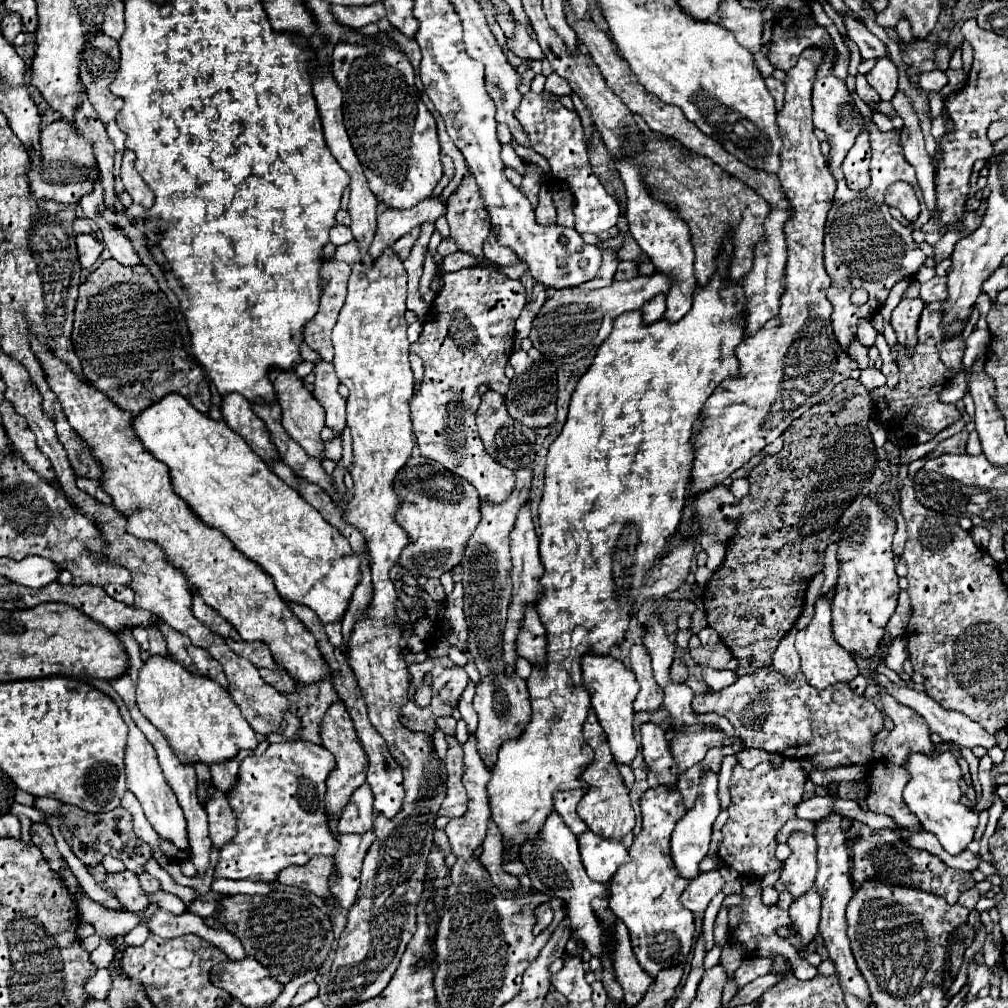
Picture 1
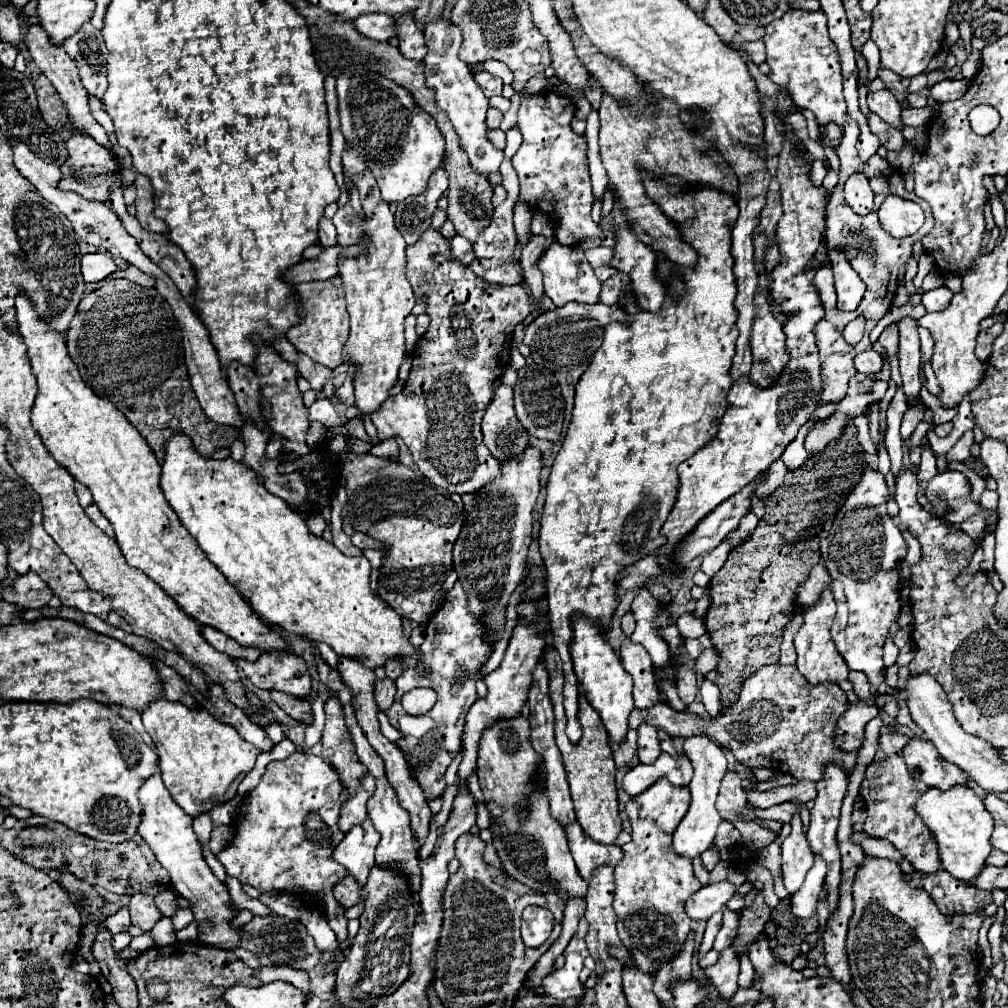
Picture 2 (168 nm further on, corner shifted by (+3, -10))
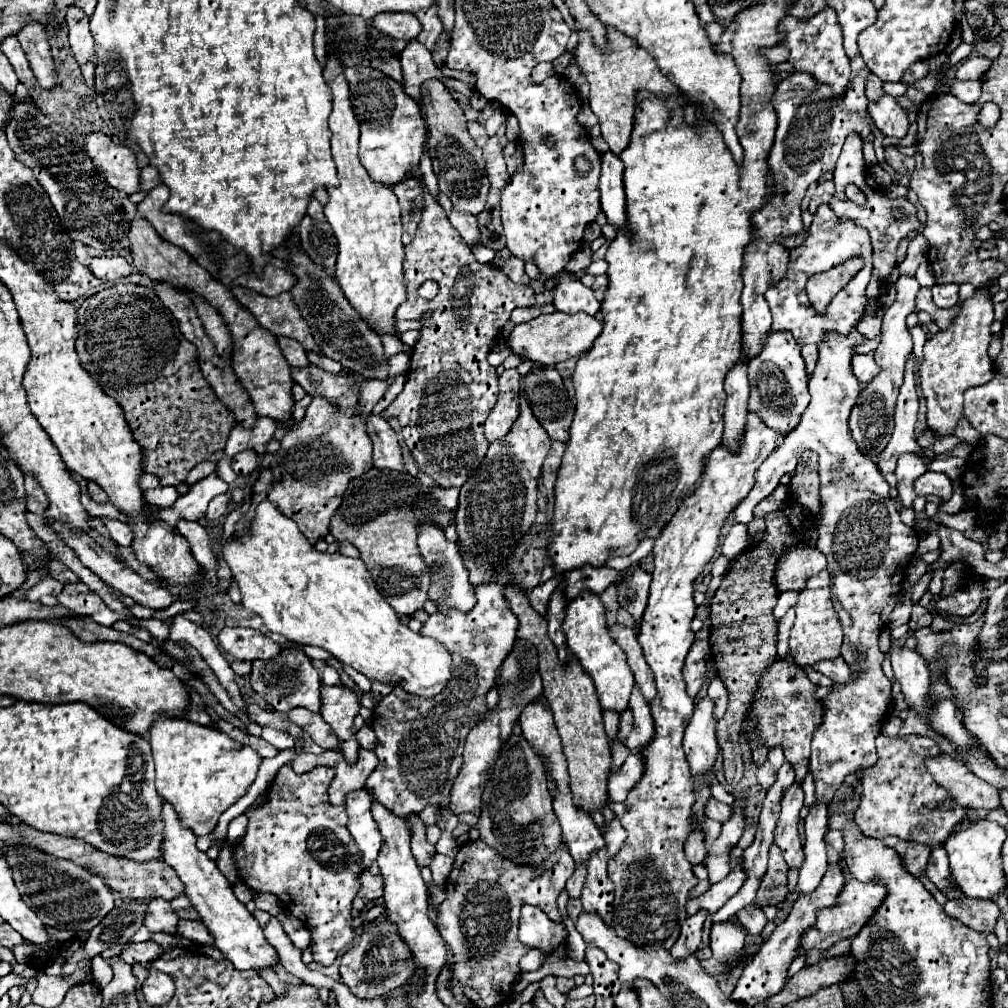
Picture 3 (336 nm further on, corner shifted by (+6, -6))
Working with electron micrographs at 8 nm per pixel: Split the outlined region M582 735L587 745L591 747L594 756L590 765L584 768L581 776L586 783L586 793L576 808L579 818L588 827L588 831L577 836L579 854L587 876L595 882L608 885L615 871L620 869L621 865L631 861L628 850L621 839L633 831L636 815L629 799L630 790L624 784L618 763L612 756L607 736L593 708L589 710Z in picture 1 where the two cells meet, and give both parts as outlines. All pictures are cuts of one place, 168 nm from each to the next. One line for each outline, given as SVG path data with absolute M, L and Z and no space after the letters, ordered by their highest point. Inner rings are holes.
M593 708L589 710L583 725L582 735L587 745L591 747L594 756L590 765L584 768L581 776L581 779L586 783L586 793L577 805L577 814L587 824L588 830L596 833L597 836L621 840L633 831L636 815L629 799L630 790L624 784L618 763L612 756L607 736L605 736L604 729L601 727Z
M591 830L581 833L577 840L587 876L600 884L608 885L615 871L631 861L622 840L600 837Z

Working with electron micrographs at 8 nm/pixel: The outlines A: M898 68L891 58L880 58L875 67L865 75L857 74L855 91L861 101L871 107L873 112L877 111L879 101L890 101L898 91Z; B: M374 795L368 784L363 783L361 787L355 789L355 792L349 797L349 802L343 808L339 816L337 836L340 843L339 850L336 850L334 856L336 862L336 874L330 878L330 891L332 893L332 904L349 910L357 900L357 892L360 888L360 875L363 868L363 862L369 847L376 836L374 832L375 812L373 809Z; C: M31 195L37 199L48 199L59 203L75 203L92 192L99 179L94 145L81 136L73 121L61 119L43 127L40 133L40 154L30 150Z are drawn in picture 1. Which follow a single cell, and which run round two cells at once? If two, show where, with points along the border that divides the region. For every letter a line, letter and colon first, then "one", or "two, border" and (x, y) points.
A: two, border (866, 76), (866, 82), (881, 100)
B: two, border (372, 828), (362, 833), (339, 834)
C: one

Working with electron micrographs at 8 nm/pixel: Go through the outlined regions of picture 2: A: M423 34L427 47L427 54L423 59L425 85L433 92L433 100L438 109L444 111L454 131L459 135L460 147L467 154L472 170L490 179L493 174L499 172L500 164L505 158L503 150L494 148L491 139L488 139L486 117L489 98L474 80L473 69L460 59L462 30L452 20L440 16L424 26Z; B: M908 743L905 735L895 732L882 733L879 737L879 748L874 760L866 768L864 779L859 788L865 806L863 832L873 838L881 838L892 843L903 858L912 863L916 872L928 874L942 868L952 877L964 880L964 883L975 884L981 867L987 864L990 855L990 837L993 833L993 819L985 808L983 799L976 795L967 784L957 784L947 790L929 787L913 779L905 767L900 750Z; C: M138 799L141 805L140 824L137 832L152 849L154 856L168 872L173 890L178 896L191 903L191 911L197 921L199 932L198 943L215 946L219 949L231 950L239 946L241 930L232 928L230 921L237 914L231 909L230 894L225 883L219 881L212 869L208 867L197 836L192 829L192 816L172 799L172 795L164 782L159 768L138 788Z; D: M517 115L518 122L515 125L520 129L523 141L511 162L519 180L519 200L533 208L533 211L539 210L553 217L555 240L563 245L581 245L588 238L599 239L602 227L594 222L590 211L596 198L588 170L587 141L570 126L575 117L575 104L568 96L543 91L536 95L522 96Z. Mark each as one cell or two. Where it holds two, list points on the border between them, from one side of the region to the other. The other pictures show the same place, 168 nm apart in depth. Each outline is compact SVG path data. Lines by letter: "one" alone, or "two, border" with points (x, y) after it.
A: one
B: two, border (929, 788), (916, 798), (912, 805), (912, 810), (928, 829), (936, 844), (940, 866)
C: one
D: one

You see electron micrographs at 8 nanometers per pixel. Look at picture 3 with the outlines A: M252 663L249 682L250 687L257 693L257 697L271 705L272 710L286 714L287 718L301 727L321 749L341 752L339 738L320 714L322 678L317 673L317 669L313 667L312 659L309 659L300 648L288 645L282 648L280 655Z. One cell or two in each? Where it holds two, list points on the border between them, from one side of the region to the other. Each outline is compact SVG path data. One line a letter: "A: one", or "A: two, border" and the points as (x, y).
A: two, border (285, 713), (298, 706), (319, 713)

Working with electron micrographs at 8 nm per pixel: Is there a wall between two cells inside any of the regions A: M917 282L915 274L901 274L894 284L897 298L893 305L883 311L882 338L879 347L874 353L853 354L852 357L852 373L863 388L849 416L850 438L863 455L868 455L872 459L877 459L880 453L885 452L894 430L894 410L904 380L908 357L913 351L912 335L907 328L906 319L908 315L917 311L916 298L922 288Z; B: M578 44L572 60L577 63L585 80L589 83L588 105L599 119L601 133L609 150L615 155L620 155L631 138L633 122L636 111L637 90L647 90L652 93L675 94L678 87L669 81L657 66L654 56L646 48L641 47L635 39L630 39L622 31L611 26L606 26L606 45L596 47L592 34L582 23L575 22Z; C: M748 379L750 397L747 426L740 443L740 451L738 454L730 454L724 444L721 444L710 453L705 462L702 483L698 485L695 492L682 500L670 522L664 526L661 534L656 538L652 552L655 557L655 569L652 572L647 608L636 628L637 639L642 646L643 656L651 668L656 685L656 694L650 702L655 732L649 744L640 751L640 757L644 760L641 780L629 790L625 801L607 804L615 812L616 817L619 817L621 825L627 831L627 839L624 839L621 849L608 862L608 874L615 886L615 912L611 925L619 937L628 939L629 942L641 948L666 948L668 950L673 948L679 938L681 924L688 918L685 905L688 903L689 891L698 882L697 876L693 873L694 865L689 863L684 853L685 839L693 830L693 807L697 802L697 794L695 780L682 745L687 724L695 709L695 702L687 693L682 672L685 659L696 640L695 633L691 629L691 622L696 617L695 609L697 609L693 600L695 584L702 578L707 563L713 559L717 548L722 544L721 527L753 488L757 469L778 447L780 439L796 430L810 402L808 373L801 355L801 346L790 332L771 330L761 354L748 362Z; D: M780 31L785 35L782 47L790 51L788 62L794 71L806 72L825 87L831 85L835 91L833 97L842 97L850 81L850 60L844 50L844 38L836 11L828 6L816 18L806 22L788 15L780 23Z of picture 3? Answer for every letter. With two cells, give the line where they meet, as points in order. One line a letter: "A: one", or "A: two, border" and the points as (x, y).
A: two, border (874, 353), (873, 359), (879, 371), (868, 383), (863, 385)
B: one
C: two, border (748, 412), (754, 413), (766, 426), (774, 429), (781, 438)
D: one

